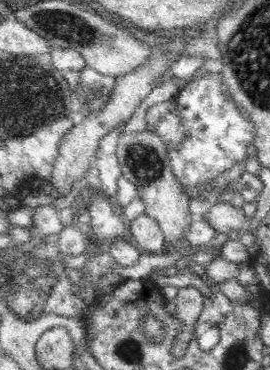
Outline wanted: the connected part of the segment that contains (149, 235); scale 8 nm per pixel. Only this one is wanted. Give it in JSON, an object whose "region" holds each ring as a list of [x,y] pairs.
{"region":[[[142,213],[133,221],[128,222],[128,225],[129,237],[140,251],[150,253],[168,249],[159,224],[146,213]]]}

